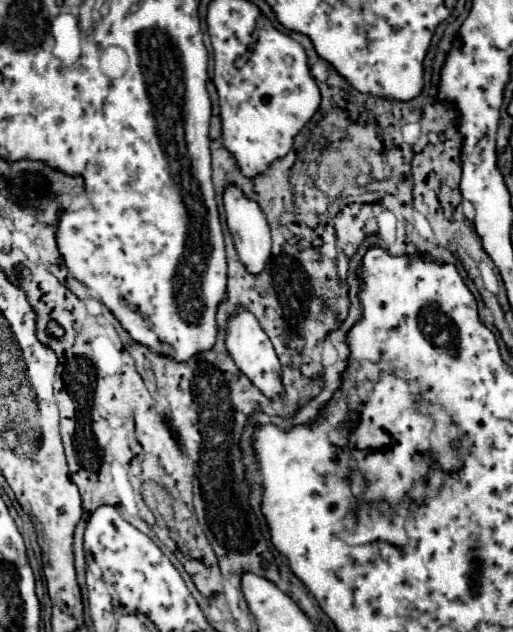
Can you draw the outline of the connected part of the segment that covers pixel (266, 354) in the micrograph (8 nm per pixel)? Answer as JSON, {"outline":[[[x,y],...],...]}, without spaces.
{"outline":[[[240,308],[228,322],[228,338],[226,338],[226,348],[230,356],[234,358],[236,366],[240,372],[272,402],[280,402],[284,398],[284,386],[282,386],[282,370],[280,370],[280,360],[272,348],[270,338],[264,334],[260,328],[258,320],[244,308]]]}

